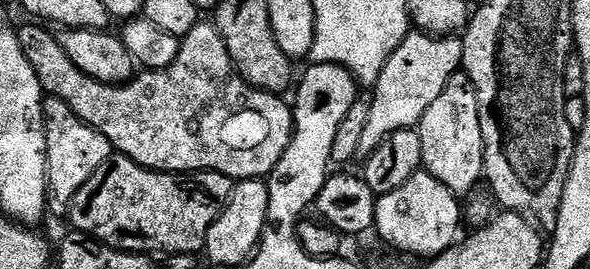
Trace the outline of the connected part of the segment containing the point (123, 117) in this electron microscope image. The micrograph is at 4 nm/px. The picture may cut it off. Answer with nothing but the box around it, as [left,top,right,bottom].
[18,22,292,182]

